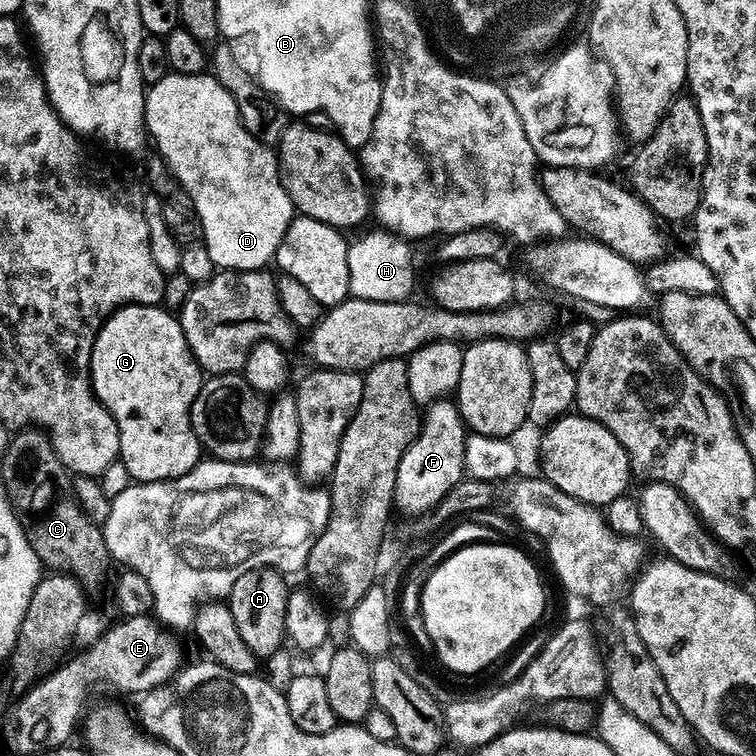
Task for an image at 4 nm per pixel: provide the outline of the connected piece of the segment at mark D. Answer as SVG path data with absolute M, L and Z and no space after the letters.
M169 71L168 76L162 78L162 82L147 85L144 93L144 126L151 143L152 140L156 143L157 148L155 149L158 151L158 155L168 165L168 171L174 177L175 183L184 187L184 192L188 195L188 200L192 203L197 218L200 219L200 228L204 231L202 242L206 246L206 250L210 250L210 258L216 263L217 269L233 272L254 272L263 269L268 264L271 265L278 246L282 242L290 222L294 219L294 209L280 175L280 161L277 153L269 145L264 144L261 140L256 140L248 133L246 126L240 121L236 99L230 94L230 90L226 90L226 86L218 83L215 75L212 74L195 76L194 74L178 74Z

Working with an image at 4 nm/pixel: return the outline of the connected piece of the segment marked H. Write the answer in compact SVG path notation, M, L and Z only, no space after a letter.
M384 228L372 230L348 245L350 292L353 299L390 302L409 299L414 286L414 256L407 239Z

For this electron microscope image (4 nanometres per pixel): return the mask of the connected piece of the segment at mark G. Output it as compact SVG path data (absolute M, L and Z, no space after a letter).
M125 304L101 326L92 351L92 389L118 426L118 458L133 481L145 484L176 480L200 463L202 449L192 429L190 414L201 383L201 366L192 356L179 319L169 309L154 304Z

